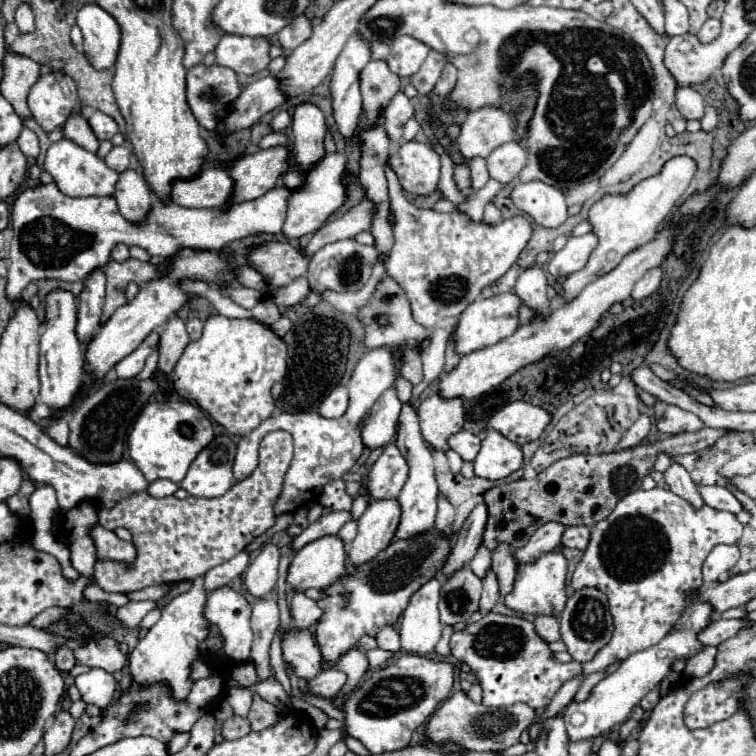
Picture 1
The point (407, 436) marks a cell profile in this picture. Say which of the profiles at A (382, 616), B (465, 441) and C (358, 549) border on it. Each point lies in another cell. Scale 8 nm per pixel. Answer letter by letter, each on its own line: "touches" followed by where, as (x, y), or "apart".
A: touches (412, 535)
B: apart
C: touches (399, 519)

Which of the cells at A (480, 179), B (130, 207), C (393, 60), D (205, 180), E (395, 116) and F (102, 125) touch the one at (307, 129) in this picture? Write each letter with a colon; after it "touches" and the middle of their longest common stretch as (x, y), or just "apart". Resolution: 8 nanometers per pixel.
A: apart
B: apart
C: apart
D: apart
E: apart
F: apart

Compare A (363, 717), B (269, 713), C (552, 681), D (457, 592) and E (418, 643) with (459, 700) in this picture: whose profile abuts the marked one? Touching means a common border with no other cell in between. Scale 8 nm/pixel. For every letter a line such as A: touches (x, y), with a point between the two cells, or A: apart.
A: touches (439, 704)
B: apart
C: touches (509, 705)
D: apart
E: apart

